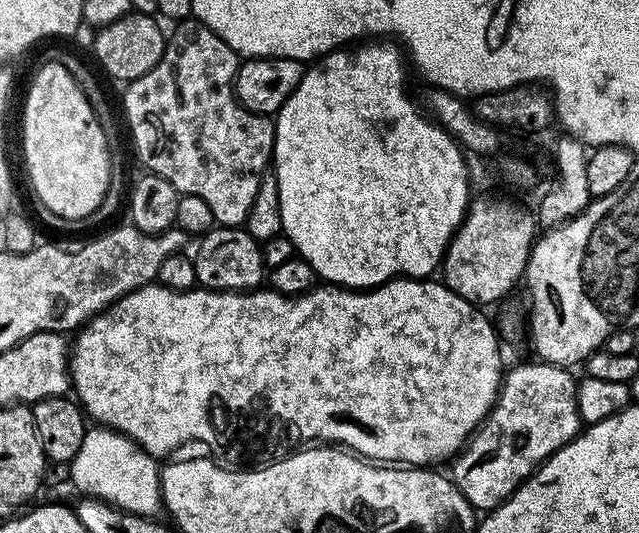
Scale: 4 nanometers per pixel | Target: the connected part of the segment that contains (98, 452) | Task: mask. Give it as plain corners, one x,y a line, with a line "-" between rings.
105,428
87,429
84,444
80,444
80,452
69,463
70,482
83,495
98,498
126,511
127,514
157,515
162,505
162,479
160,466
151,454
142,451
128,436
117,430

